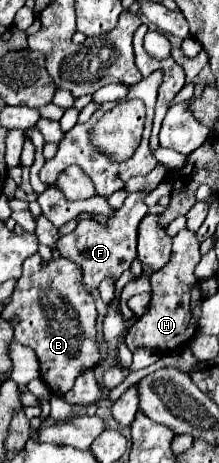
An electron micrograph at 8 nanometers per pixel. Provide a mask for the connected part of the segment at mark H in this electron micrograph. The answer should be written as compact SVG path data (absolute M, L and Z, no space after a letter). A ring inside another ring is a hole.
M182 229L172 239L172 257L170 263L164 265L158 273L150 277L152 285L152 301L146 313L138 319L136 325L130 327L126 335L126 343L130 349L134 347L150 347L160 353L172 353L180 347L184 347L196 333L200 307L202 307L202 293L200 293L200 281L194 277L194 267L200 261L200 243L196 235L190 229Z

